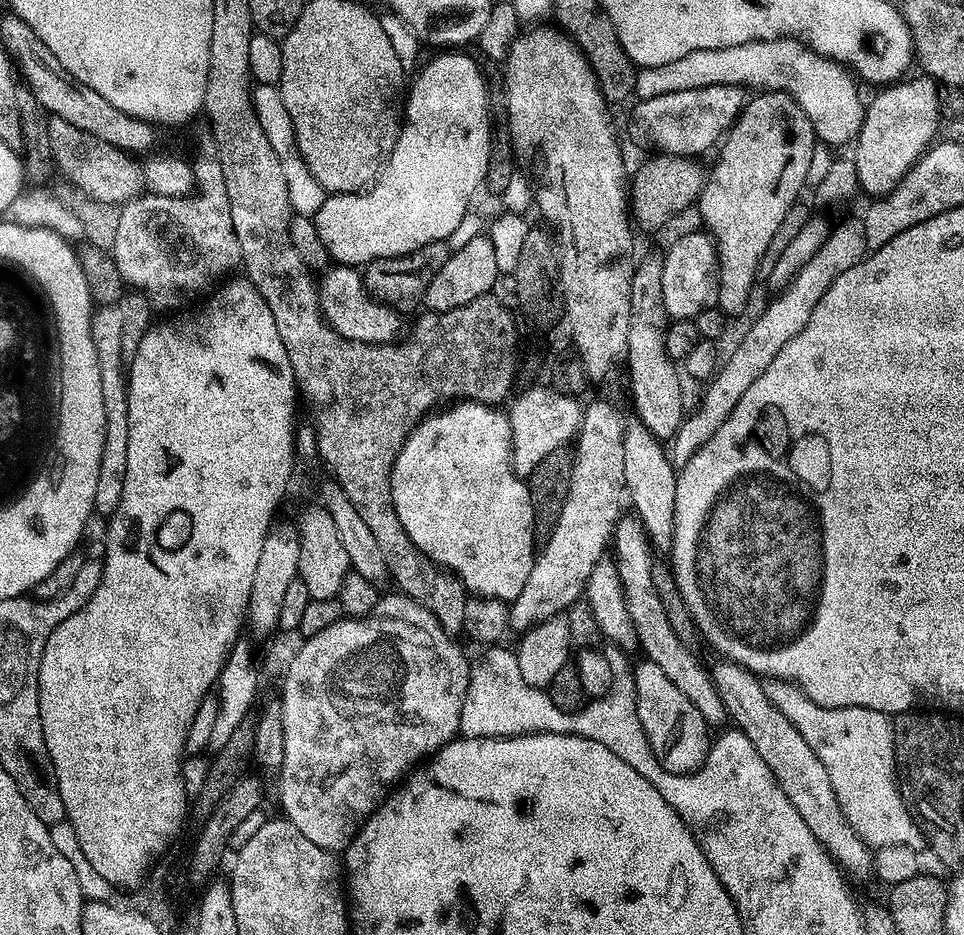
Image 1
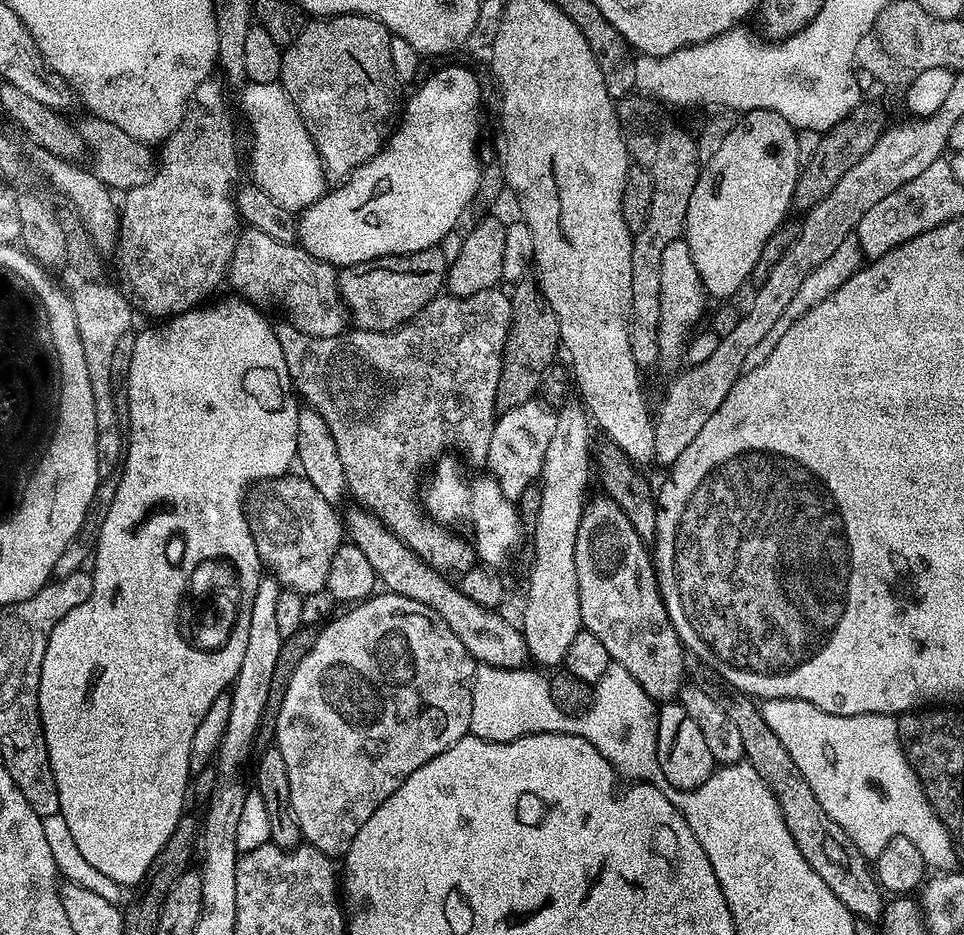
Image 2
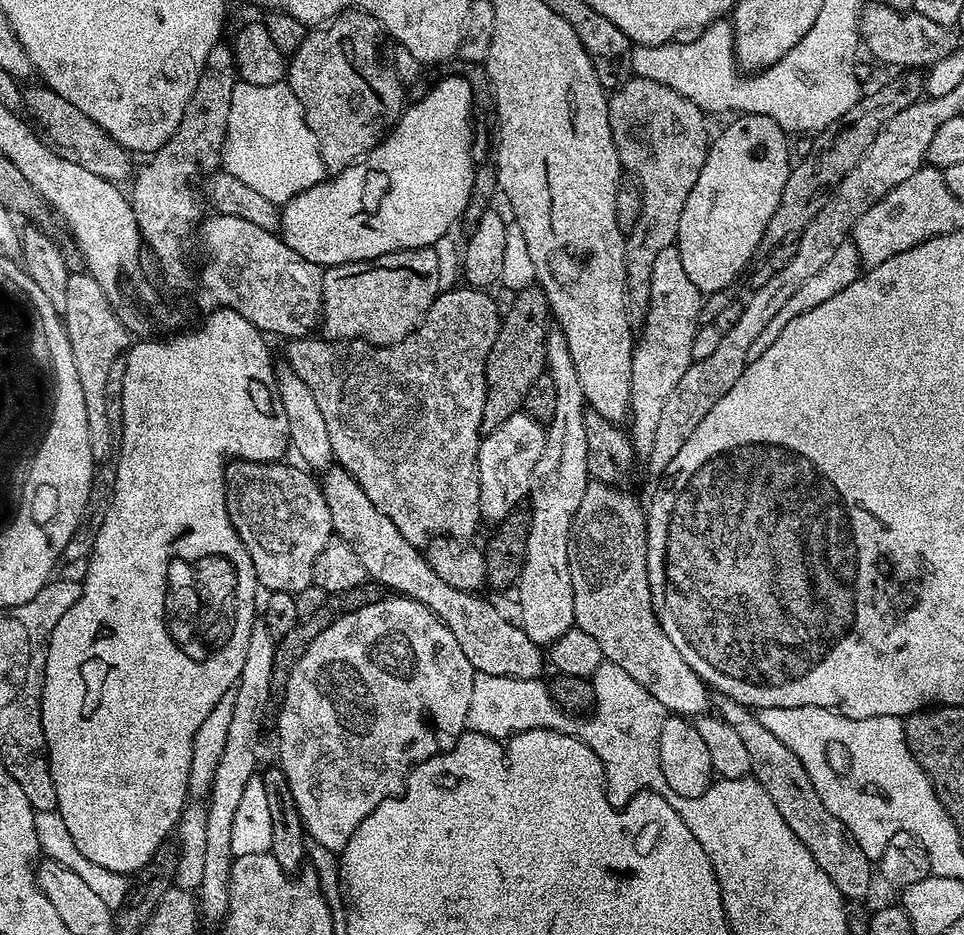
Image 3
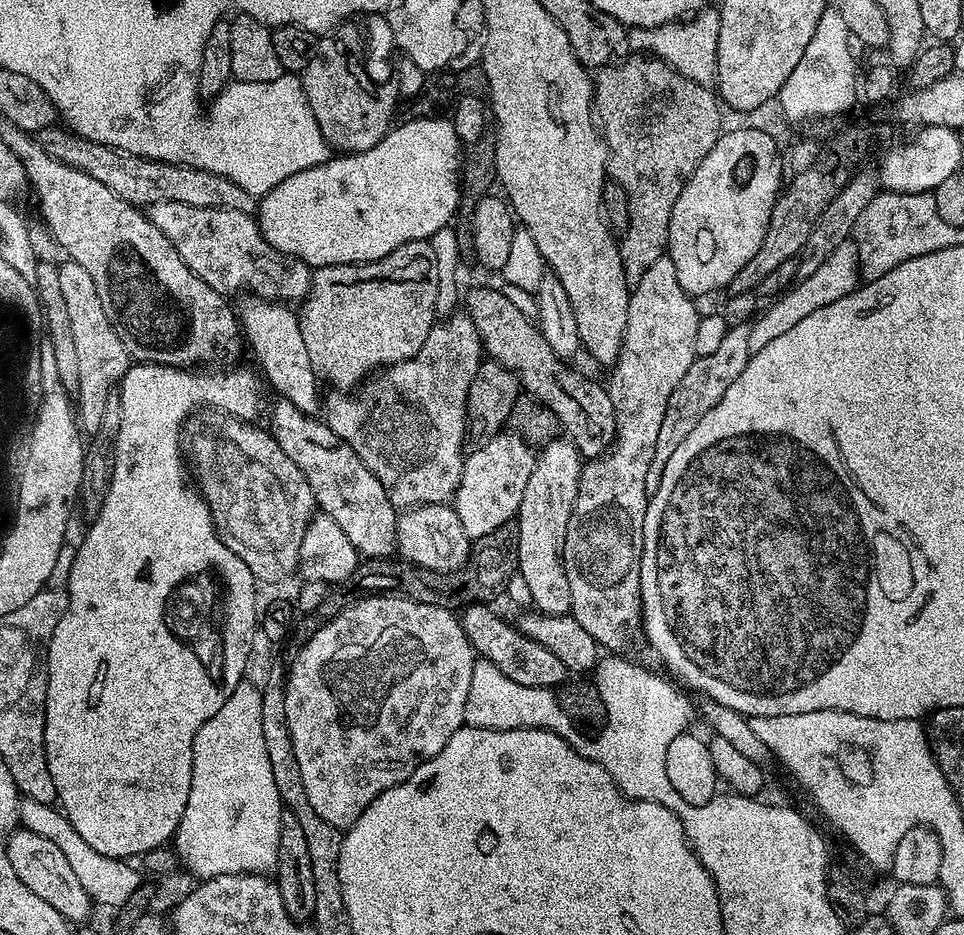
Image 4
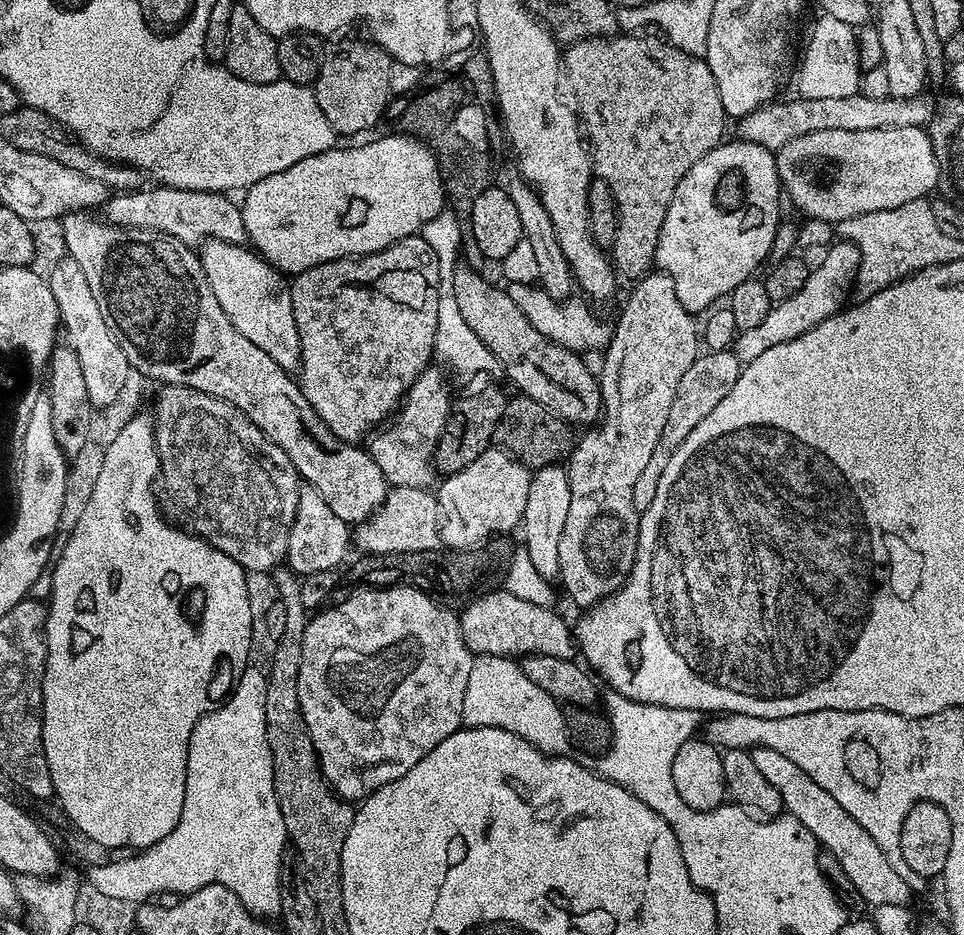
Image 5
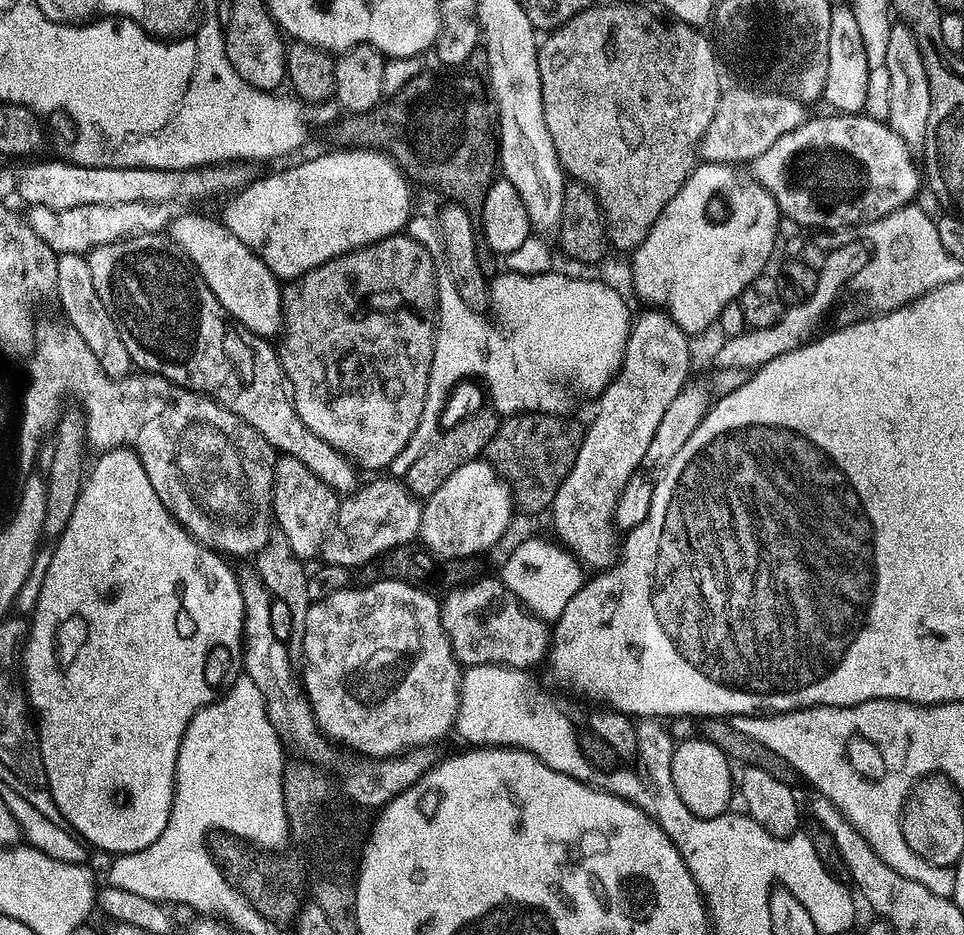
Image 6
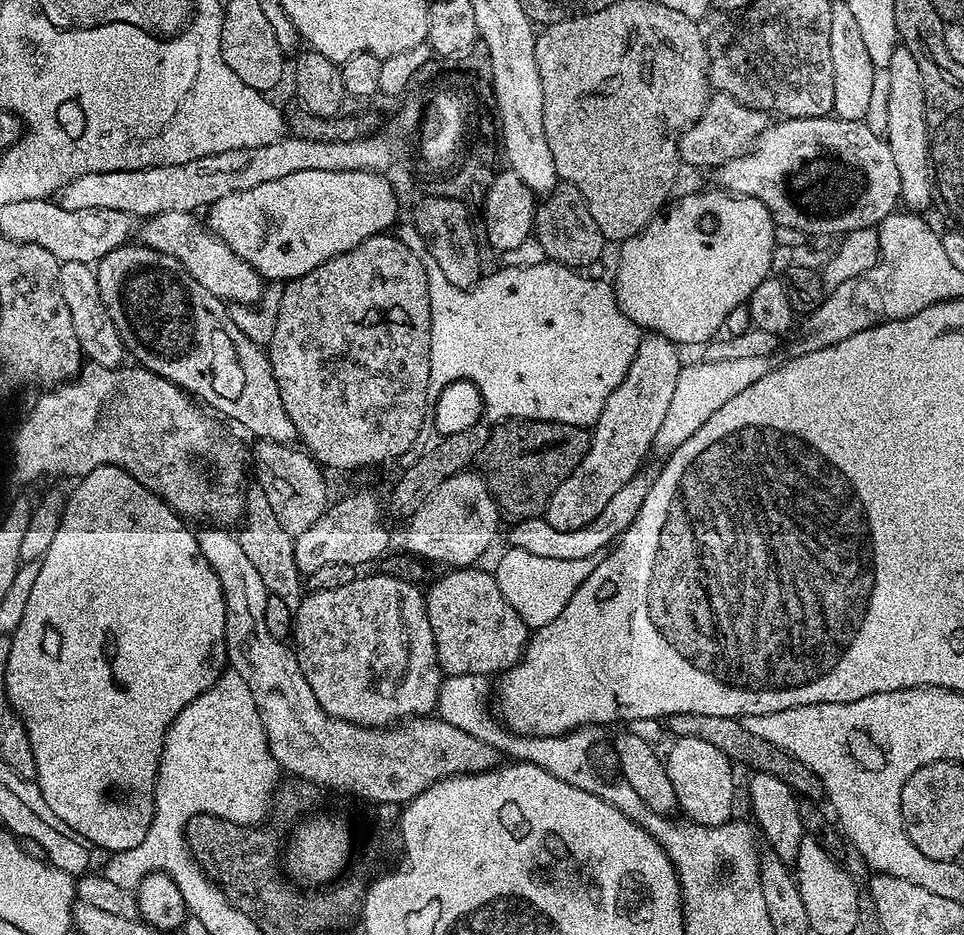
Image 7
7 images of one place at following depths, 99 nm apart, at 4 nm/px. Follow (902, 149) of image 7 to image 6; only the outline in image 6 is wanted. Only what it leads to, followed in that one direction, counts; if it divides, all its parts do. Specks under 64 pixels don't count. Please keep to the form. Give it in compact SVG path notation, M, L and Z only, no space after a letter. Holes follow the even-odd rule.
M903 22L893 23L886 37L886 68L890 72L890 114L886 121L910 146L924 143L926 122L930 118L930 82L926 82L926 66L914 34Z

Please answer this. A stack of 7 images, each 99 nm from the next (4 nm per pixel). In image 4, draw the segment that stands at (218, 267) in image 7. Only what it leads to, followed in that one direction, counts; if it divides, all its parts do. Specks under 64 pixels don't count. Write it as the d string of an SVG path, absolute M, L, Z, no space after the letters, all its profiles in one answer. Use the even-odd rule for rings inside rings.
M248 298L238 308L238 323L242 329L243 339L252 347L260 368L264 371L263 379L276 390L276 396L282 400L294 402L298 410L316 414L322 408L322 392L316 389L318 373L310 362L310 350L306 350L306 342L302 342L300 318L292 312L287 303L269 302L259 298Z

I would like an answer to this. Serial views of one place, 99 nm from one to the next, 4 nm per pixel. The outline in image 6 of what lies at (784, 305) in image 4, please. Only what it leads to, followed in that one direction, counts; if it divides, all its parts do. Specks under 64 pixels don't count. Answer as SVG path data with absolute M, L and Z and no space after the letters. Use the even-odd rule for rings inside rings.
M859 239L852 240L849 244L840 244L824 260L824 265L819 265L818 282L809 296L803 297L801 304L789 303L784 312L769 328L748 328L742 334L721 339L720 349L716 352L716 364L726 371L732 372L735 368L741 368L744 374L766 366L766 362L772 362L782 354L790 354L790 350L798 350L804 344L809 343L821 331L820 323L824 315L832 308L836 299L841 299L842 293L847 289L850 278L866 266L870 255L867 243Z

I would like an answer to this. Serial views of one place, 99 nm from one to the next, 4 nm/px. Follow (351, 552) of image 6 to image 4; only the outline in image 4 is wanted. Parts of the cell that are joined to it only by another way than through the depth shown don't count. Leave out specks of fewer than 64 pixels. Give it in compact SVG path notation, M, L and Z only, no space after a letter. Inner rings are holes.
M421 504L418 508L407 509L396 522L396 552L409 564L417 564L420 568L435 572L458 571L472 552L472 540L462 530L462 522L458 522L455 507L448 504Z

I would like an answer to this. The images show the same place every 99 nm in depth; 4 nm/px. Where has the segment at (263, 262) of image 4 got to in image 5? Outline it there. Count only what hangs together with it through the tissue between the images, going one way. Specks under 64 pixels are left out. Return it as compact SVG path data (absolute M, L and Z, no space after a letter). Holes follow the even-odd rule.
M142 186L137 192L116 192L109 195L108 203L103 205L102 216L107 220L109 224L116 224L119 228L141 228L142 230L150 230L151 232L161 232L167 236L177 236L182 243L189 246L199 246L204 243L205 240L225 240L231 244L244 244L248 239L246 230L244 229L244 223L242 222L242 214L240 213L240 204L237 201L232 201L231 195L222 192L203 192L202 190L182 190L181 188L166 188L163 186L152 186L156 188L148 188L148 186Z

